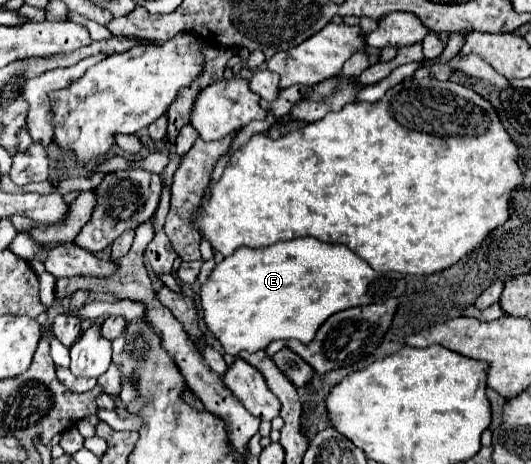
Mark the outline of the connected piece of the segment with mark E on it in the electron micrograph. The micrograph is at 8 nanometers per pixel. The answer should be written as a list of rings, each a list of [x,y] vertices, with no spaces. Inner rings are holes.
[[[302,237],[294,241],[284,241],[264,249],[240,247],[222,263],[218,263],[200,289],[204,321],[208,329],[220,339],[228,355],[238,355],[240,351],[260,351],[266,349],[276,339],[298,339],[308,343],[314,339],[318,327],[336,311],[344,311],[358,305],[384,303],[390,297],[400,297],[406,291],[404,275],[396,271],[378,273],[364,259],[352,253],[346,245],[324,243],[312,237]]]

